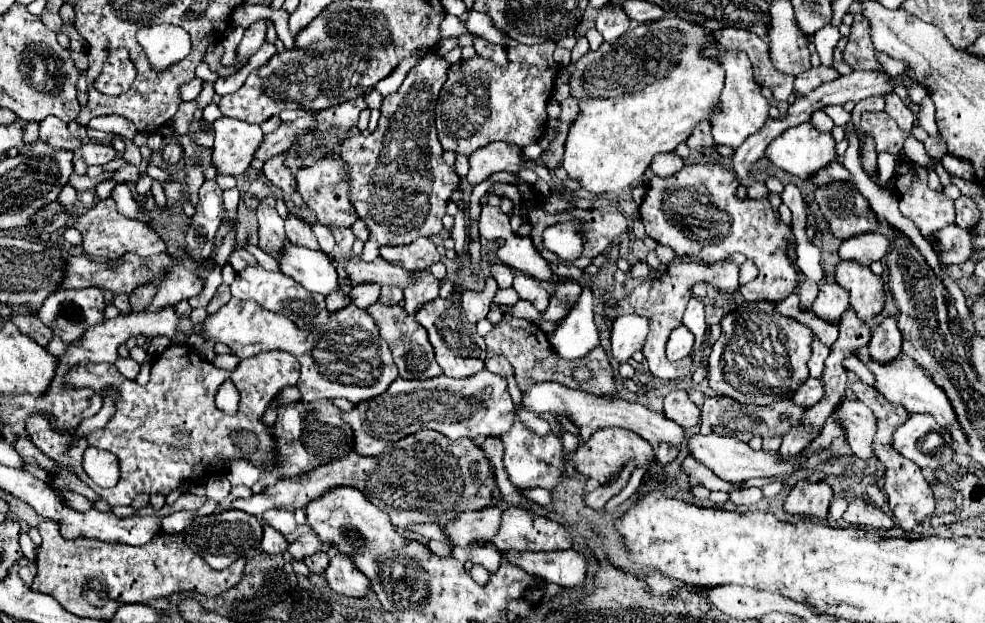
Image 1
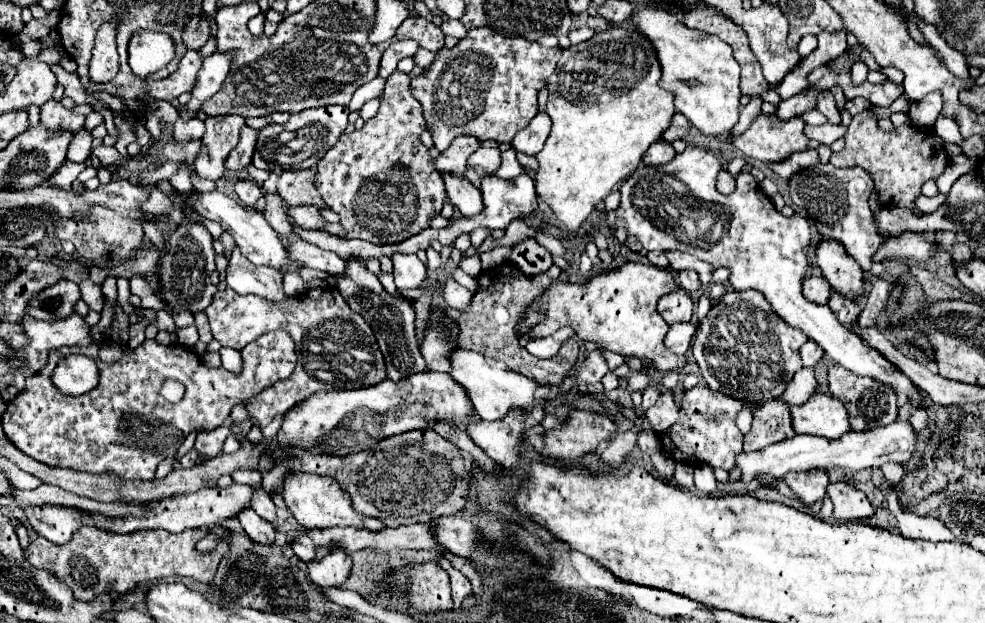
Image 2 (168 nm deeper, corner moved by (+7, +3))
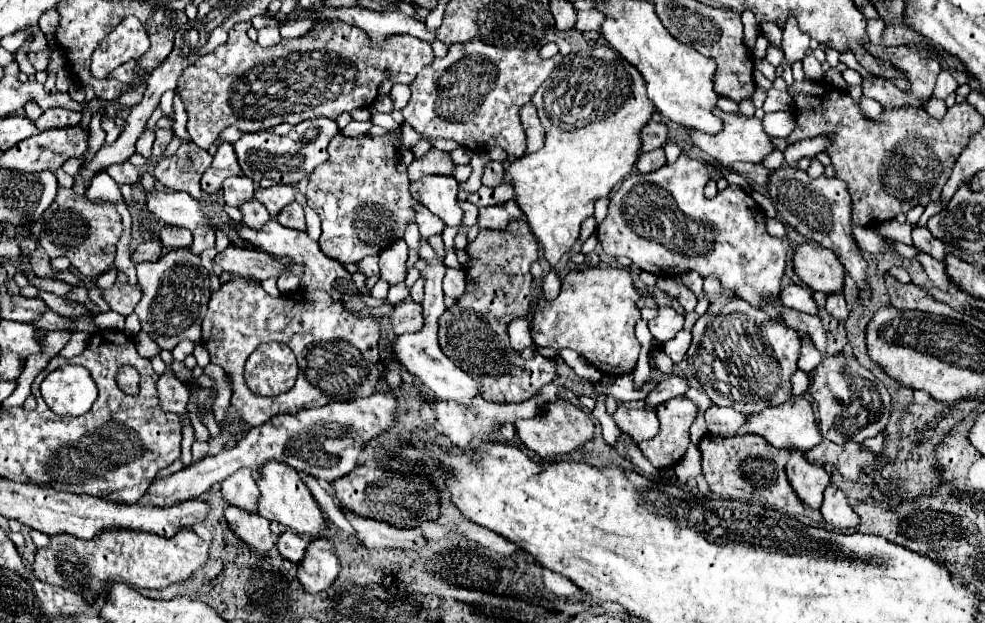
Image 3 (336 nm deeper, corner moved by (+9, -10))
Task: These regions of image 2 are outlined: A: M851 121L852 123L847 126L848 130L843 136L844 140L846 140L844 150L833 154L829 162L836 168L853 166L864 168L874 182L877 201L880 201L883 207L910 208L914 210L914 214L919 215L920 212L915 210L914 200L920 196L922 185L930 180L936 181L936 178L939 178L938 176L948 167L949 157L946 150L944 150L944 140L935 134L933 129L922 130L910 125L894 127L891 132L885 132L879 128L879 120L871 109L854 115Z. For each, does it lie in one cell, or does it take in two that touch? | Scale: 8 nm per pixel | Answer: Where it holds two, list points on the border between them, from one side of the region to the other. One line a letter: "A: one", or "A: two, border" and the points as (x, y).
A: one

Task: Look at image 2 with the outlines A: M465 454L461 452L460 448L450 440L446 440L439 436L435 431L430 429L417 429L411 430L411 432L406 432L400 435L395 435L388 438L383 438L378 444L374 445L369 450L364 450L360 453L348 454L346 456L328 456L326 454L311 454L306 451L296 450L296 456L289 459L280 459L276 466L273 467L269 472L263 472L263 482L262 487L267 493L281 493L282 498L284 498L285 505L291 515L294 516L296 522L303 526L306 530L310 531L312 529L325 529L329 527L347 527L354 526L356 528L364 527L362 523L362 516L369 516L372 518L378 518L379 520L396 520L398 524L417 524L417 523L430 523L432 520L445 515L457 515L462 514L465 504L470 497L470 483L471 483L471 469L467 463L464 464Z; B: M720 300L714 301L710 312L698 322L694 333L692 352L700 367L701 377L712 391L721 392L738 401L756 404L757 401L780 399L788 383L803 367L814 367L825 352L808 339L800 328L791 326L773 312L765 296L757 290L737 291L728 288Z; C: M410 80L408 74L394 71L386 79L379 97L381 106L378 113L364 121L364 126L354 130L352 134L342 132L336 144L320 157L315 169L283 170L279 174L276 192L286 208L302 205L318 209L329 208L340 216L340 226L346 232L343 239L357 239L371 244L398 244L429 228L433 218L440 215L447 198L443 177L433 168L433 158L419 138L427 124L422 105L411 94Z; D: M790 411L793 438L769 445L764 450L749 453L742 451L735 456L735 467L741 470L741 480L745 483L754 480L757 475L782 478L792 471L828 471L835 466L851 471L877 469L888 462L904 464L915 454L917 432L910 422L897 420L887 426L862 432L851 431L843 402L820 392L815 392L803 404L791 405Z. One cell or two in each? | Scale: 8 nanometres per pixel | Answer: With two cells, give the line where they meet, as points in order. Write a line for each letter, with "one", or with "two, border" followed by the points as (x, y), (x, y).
A: two, border (281, 493), (283, 476), (289, 470), (327, 475), (338, 484), (361, 516)
B: two, border (808, 339), (798, 350), (800, 363), (803, 366)
C: two, border (315, 169), (316, 172), (313, 175), (312, 181), (314, 187), (328, 207)
D: two, border (850, 431), (843, 433), (835, 439), (809, 433), (794, 434)

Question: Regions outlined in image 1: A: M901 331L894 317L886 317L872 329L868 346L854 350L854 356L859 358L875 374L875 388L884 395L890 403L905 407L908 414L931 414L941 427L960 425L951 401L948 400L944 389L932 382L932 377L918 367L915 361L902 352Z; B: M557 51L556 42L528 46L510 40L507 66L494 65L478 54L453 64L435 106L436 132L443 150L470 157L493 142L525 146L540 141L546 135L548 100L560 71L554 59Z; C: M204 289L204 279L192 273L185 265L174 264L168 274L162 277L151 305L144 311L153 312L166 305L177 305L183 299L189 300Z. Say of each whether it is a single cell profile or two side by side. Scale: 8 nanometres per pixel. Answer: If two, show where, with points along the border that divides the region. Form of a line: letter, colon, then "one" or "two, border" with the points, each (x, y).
A: two, border (868, 346), (869, 355), (880, 363), (889, 362), (901, 351)
B: one
C: one

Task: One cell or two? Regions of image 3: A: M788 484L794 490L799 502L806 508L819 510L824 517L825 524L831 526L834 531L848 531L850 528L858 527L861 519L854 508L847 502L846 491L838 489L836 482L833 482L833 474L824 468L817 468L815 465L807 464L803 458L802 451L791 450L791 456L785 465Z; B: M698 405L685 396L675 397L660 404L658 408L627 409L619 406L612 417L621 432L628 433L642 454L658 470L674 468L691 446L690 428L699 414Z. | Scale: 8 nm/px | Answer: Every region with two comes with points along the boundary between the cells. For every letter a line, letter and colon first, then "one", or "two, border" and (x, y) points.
A: two, border (832, 481), (823, 490), (819, 510)
B: two, border (656, 410), (655, 413), (660, 426), (657, 434), (646, 440), (641, 440), (637, 444)

